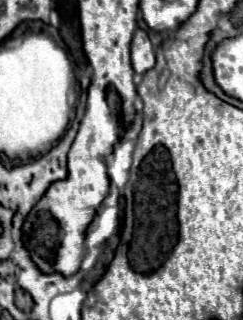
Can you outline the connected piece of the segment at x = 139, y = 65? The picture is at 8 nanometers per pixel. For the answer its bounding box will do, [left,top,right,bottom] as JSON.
[132,29,154,73]

